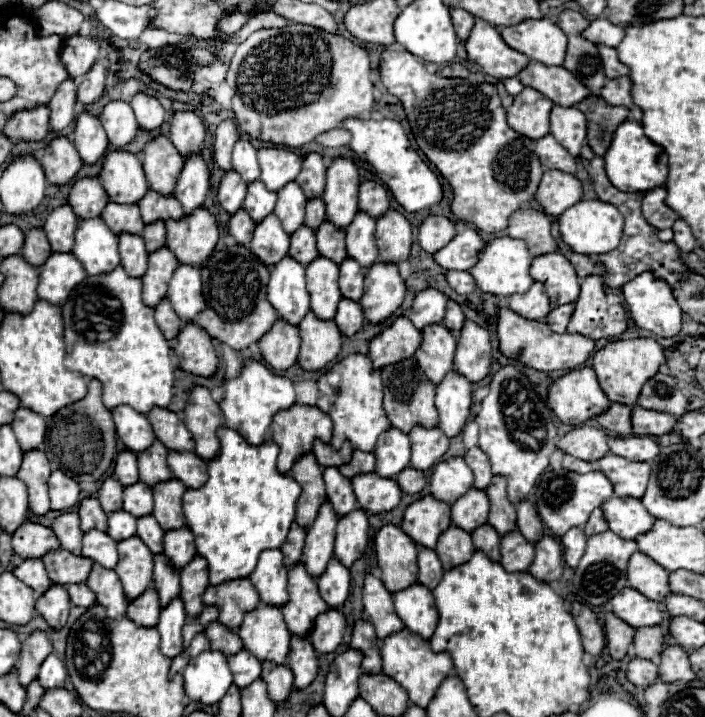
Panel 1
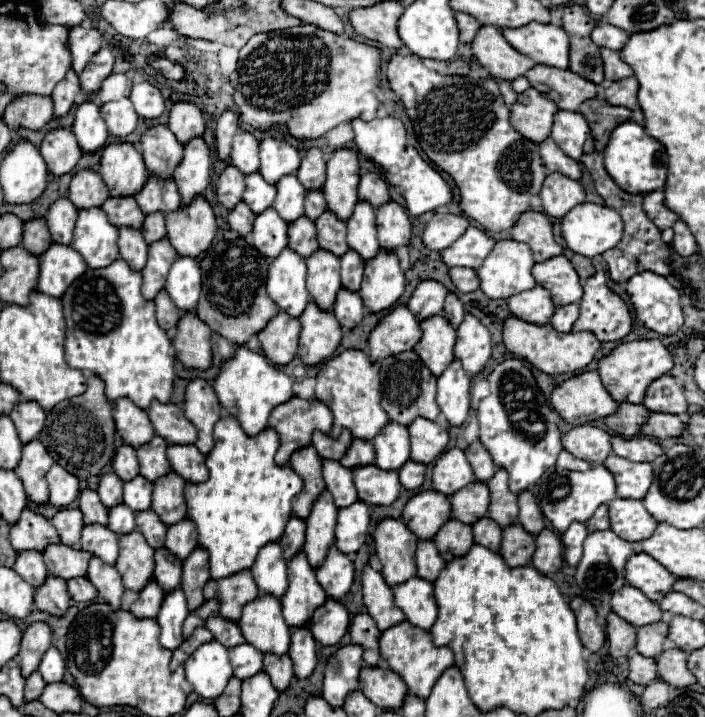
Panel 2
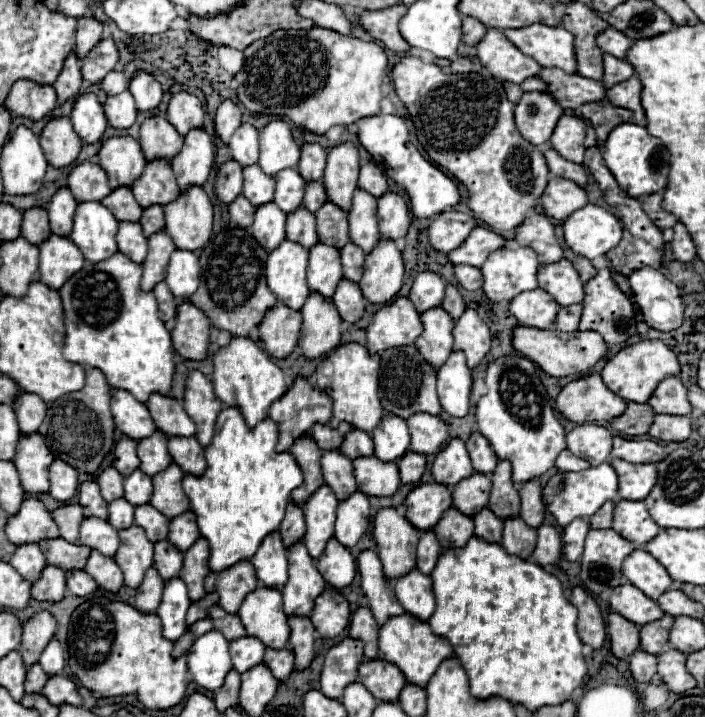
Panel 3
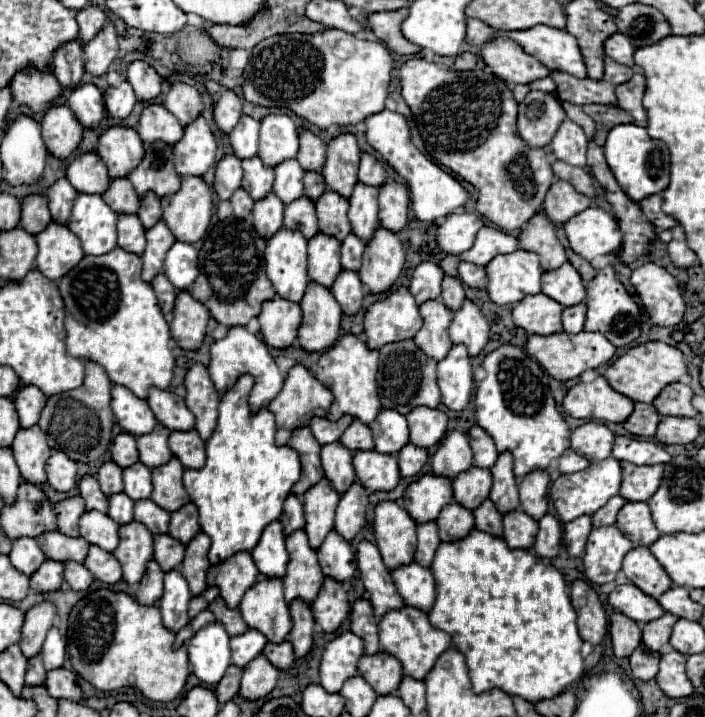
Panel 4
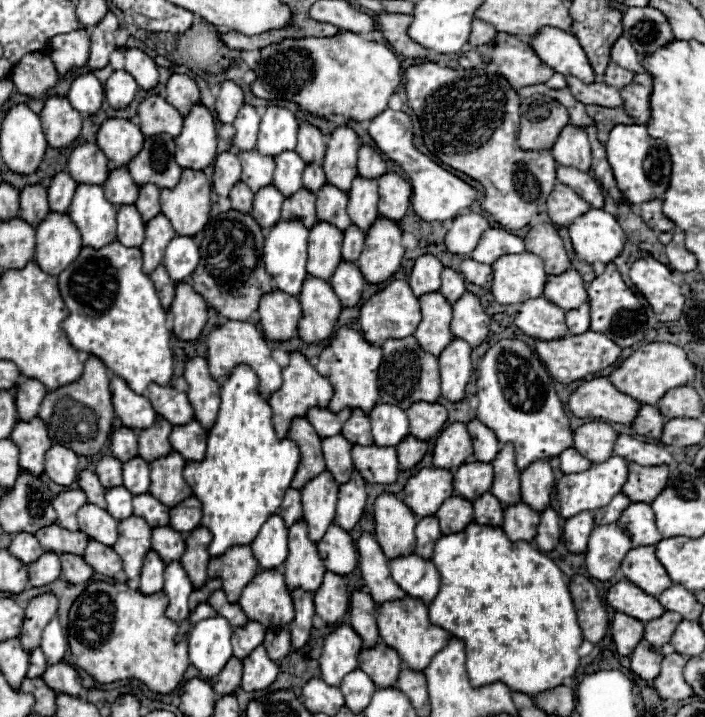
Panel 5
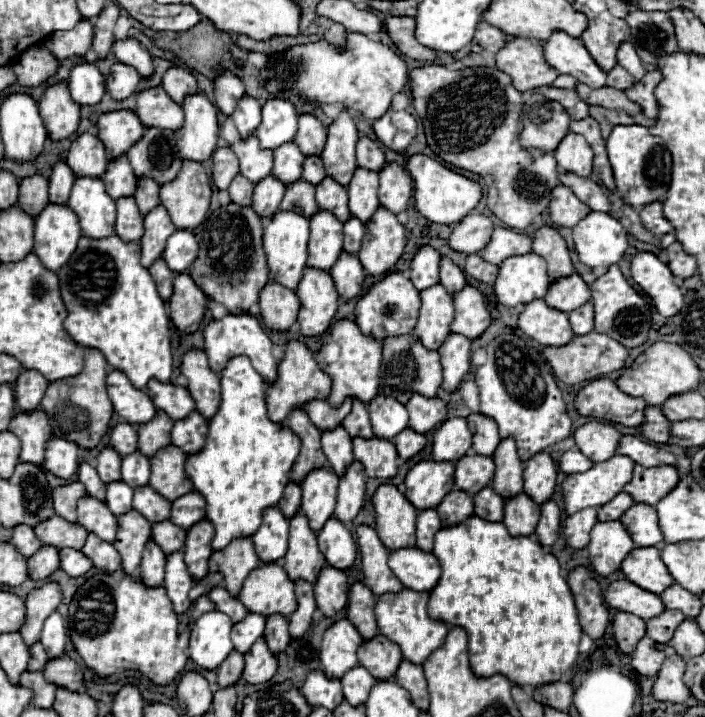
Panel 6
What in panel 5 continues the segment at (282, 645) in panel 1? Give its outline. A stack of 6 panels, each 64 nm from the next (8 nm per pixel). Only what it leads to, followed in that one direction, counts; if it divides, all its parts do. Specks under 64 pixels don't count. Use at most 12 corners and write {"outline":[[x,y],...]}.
{"outline":[[260,570],[238,604],[264,628],[288,626],[294,602],[280,570]]}

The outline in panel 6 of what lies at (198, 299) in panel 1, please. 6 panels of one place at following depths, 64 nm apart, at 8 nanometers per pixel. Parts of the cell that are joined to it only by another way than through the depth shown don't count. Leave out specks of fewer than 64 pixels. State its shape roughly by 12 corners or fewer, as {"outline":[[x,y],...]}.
{"outline":[[176,230],[164,248],[172,272],[186,272],[198,256],[192,232]]}

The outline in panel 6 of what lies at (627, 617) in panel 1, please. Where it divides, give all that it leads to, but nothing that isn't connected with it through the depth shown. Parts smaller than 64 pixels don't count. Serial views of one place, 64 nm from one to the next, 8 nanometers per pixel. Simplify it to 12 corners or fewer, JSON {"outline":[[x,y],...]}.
{"outline":[[628,580],[612,582],[606,602],[642,620],[666,608],[652,594]]}

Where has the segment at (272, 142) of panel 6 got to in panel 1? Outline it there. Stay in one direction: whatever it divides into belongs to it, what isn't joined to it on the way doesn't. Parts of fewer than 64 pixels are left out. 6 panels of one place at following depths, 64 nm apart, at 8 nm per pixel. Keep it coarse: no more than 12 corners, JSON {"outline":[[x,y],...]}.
{"outline":[[282,146],[258,150],[260,180],[278,192],[296,180],[302,156]]}

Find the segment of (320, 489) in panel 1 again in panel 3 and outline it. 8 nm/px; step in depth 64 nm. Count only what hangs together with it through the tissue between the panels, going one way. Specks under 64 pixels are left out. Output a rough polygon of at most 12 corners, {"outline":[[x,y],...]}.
{"outline":[[304,434],[290,452],[300,464],[304,484],[292,492],[296,504],[324,484],[322,450]]}

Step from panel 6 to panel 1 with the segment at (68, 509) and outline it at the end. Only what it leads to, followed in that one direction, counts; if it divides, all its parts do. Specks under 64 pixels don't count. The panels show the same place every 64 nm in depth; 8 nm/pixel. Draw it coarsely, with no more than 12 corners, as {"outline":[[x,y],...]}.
{"outline":[[64,512],[52,522],[60,546],[80,554],[78,512]]}

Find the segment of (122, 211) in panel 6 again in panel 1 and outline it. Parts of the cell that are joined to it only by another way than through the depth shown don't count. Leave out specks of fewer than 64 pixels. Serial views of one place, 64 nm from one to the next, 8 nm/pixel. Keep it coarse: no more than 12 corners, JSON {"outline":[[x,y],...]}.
{"outline":[[120,236],[120,258],[130,276],[144,276],[148,252],[142,236]]}

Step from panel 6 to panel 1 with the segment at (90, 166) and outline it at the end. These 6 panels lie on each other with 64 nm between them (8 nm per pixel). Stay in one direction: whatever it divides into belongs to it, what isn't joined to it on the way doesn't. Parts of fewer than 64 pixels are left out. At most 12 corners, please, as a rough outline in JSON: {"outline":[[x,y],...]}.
{"outline":[[76,178],[68,202],[80,220],[100,216],[100,178]]}

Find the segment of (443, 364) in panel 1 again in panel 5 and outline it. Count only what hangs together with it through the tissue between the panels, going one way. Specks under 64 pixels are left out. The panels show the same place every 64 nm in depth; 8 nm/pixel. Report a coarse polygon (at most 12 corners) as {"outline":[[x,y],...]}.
{"outline":[[438,292],[420,296],[418,344],[440,356],[450,344],[452,304]]}

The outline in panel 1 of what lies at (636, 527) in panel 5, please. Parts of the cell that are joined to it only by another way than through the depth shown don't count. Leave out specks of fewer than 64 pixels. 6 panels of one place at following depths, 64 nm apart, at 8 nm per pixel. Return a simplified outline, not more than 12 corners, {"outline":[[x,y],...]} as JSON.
{"outline":[[638,498],[602,504],[608,528],[624,540],[648,532],[654,516]]}

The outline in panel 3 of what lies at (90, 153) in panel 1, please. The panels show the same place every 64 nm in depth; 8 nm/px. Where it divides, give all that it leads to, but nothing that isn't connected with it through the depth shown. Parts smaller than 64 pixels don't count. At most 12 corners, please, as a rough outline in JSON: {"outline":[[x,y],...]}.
{"outline":[[96,94],[76,96],[70,120],[82,142],[102,140],[106,116]]}

